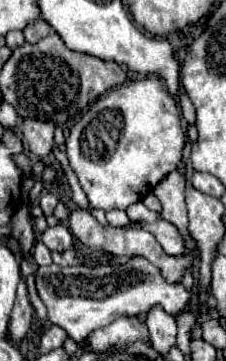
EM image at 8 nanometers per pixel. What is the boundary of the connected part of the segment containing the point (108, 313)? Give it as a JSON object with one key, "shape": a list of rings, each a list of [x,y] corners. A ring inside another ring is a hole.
{"shape":[[[131,257],[123,263],[117,263],[115,267],[111,265],[101,265],[101,267],[59,267],[59,265],[49,265],[49,267],[39,267],[37,269],[37,291],[43,303],[47,305],[49,311],[49,321],[55,325],[63,325],[67,329],[69,337],[77,343],[87,339],[87,335],[99,327],[105,327],[113,323],[119,317],[141,317],[147,315],[155,305],[159,305],[165,313],[169,315],[179,315],[185,311],[191,303],[191,293],[183,287],[183,283],[167,283],[163,279],[161,271],[149,263],[145,257]]]}

